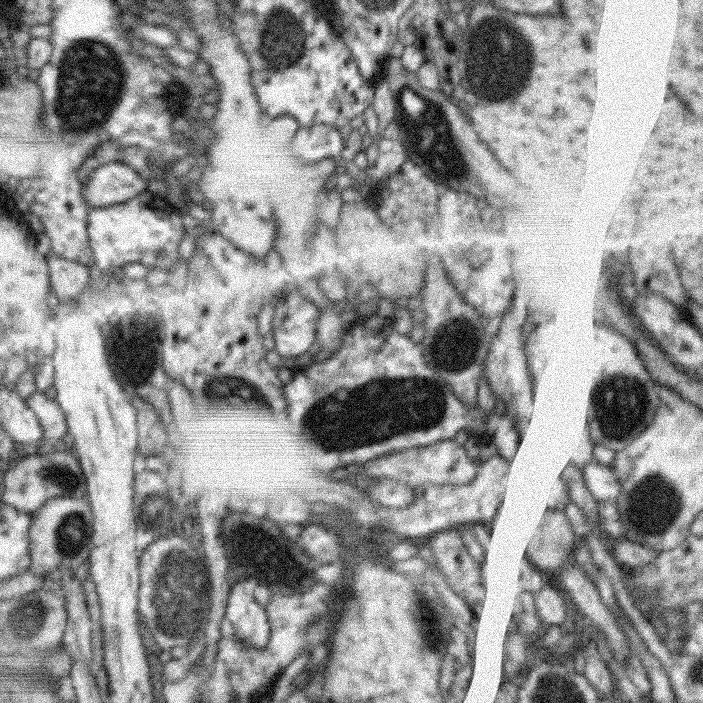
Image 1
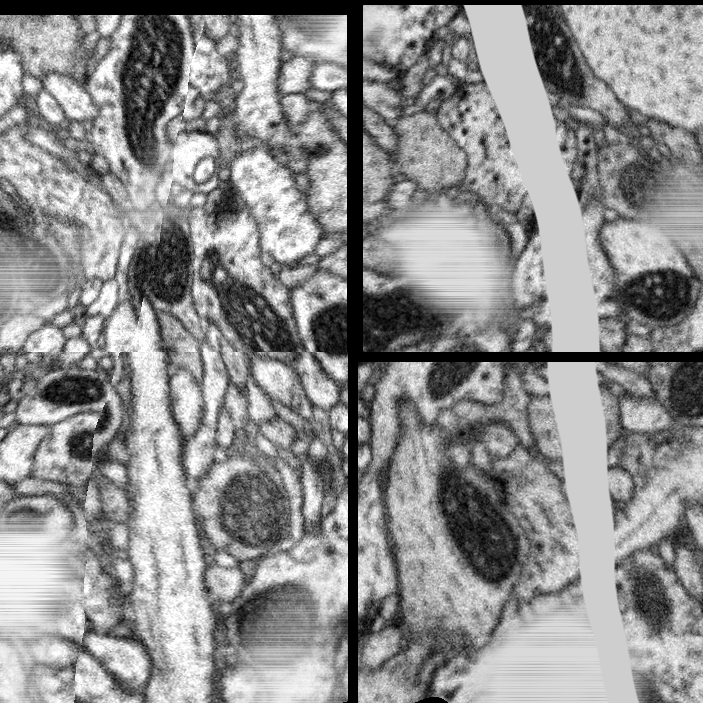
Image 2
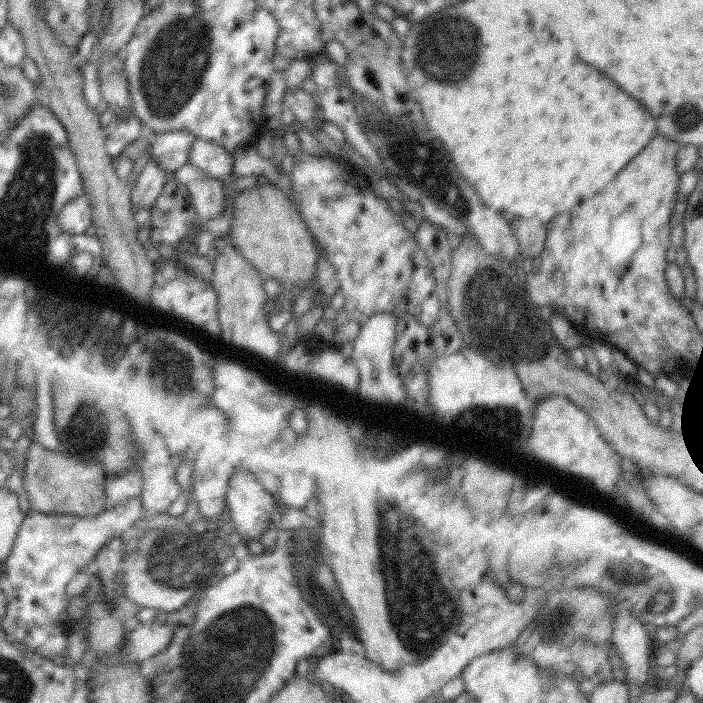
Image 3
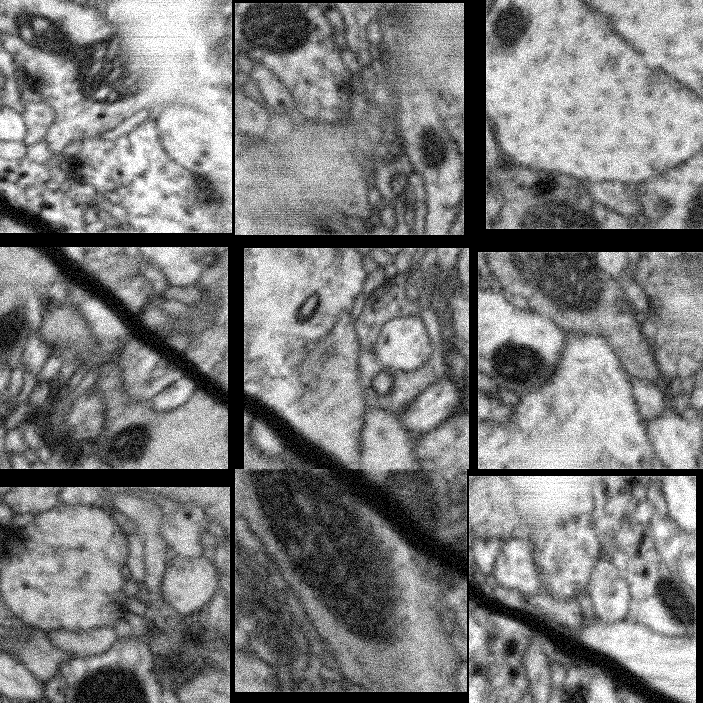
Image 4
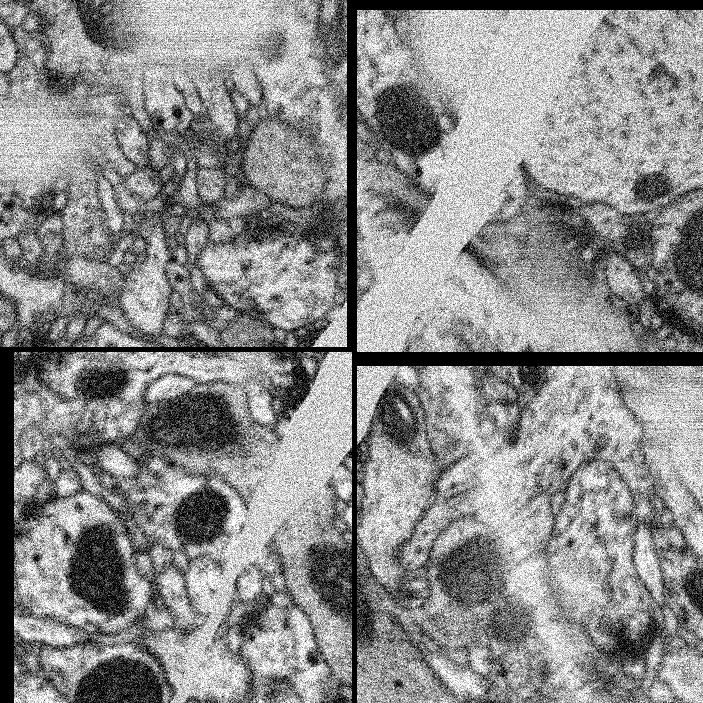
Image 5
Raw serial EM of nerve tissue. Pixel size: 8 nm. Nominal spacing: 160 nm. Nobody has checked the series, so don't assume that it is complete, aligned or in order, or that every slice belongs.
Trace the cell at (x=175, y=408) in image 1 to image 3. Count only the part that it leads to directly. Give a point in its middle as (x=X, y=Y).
(x=160, y=491)

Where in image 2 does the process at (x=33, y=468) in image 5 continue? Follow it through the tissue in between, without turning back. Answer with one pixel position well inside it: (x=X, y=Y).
(x=186, y=390)

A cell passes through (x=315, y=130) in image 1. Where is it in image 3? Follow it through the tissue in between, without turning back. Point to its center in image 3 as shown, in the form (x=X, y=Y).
(x=172, y=150)

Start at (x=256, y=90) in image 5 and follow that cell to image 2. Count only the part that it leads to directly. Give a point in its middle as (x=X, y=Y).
(x=388, y=101)

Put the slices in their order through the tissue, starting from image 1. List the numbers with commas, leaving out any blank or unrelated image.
1, 2, 3, 4, 5

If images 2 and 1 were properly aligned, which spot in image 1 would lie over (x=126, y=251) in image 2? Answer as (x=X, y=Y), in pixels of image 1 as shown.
(x=50, y=300)

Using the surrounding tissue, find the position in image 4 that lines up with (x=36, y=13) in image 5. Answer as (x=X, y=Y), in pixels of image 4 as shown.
(x=24, y=86)

